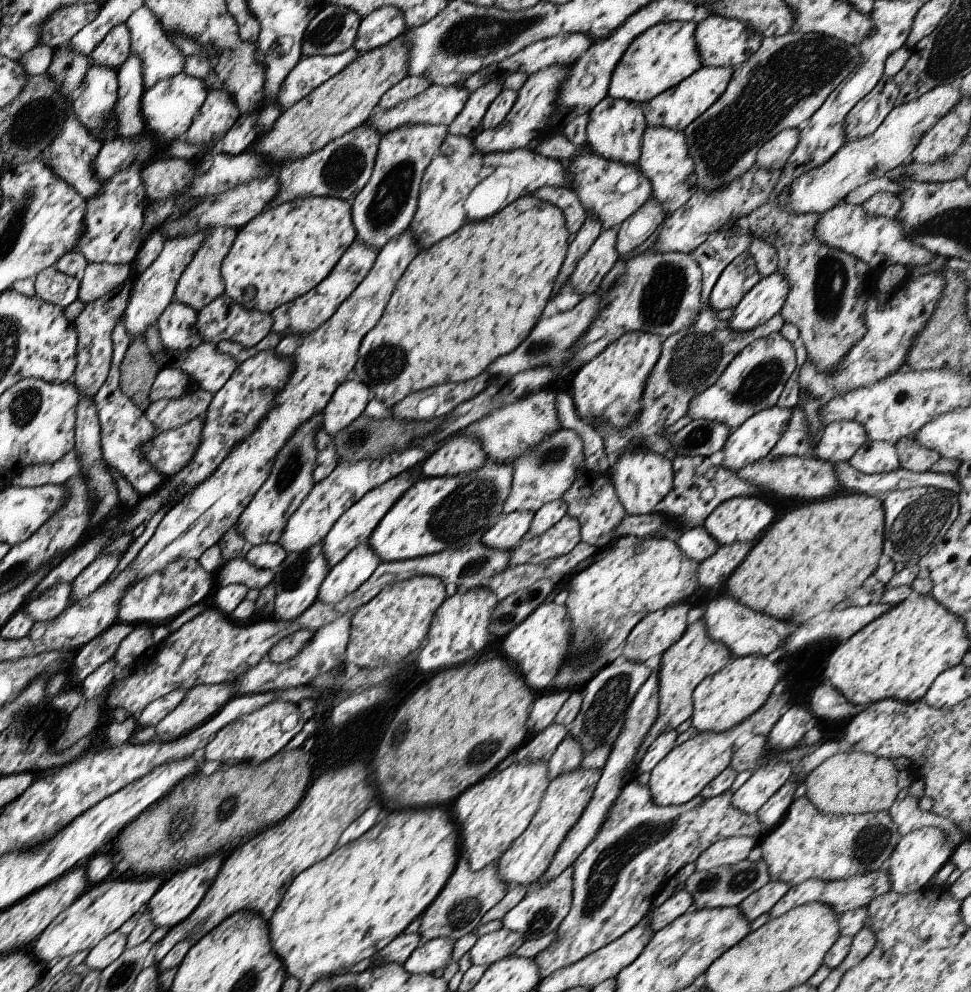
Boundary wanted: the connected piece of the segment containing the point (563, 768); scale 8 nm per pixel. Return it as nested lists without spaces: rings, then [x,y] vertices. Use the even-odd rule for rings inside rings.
[[[567,735],[556,747],[548,761],[549,779],[576,770],[581,766],[584,756],[582,745],[572,736]]]

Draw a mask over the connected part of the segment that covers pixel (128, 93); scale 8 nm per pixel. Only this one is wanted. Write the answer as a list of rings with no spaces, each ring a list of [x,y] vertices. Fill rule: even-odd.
[[[131,53],[118,69],[119,89],[113,112],[117,119],[117,138],[133,139],[146,133],[141,114],[141,98],[145,91],[142,61]]]

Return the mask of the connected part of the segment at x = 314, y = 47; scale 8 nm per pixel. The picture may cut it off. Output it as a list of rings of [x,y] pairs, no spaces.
[[[328,3],[306,27],[303,56],[337,55],[352,48],[361,20],[353,10]]]

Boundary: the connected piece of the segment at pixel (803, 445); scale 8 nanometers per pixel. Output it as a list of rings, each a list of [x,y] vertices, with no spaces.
[[[798,407],[791,410],[791,419],[787,429],[774,445],[768,457],[794,455],[799,457],[814,456],[814,446],[803,411]]]

